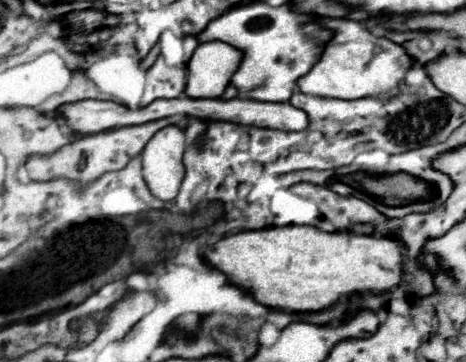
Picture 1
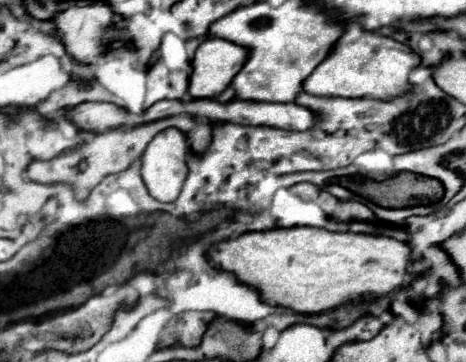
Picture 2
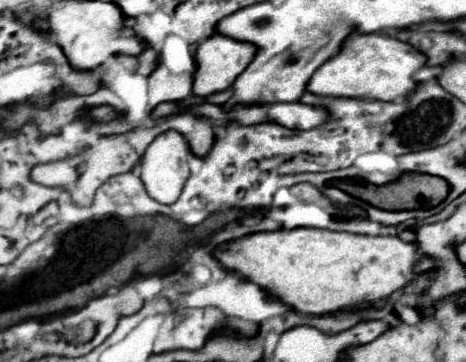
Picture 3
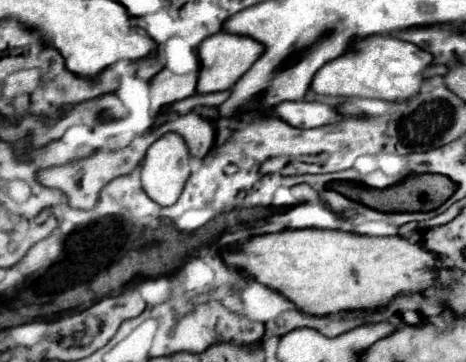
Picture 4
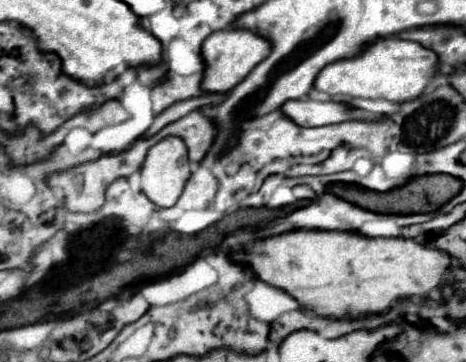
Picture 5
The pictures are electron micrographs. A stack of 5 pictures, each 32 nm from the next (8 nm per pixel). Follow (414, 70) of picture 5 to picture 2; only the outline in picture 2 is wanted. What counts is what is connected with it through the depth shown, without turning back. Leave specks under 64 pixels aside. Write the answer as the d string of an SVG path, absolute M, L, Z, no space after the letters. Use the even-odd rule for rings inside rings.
M348 20L342 24L342 36L336 40L328 56L314 68L302 84L302 90L312 96L328 98L380 98L390 100L408 88L408 74L420 64L420 58L404 44L364 30Z

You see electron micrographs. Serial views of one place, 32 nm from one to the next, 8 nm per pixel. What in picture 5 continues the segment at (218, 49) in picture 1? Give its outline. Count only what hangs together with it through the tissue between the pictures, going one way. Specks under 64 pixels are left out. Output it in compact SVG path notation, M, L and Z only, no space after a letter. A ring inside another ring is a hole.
M226 28L210 34L202 44L202 58L206 68L200 88L204 92L230 92L260 60L264 60L264 56L268 56L268 52L270 44L248 30Z

